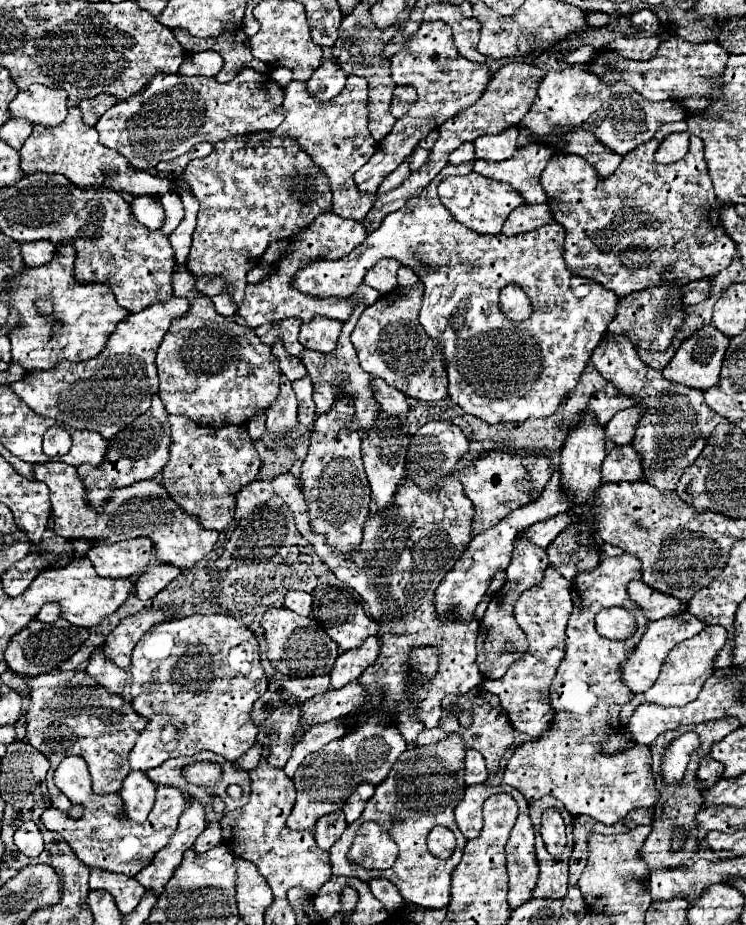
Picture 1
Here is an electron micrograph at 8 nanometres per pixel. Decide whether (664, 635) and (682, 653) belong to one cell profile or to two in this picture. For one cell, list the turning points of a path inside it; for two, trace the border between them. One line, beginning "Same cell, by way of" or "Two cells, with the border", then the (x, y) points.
Two cells, with the border (655, 682), (659, 677), (665, 658), (674, 648), (674, 645), (683, 642), (684, 639), (692, 638), (701, 630), (704, 630), (706, 625)

